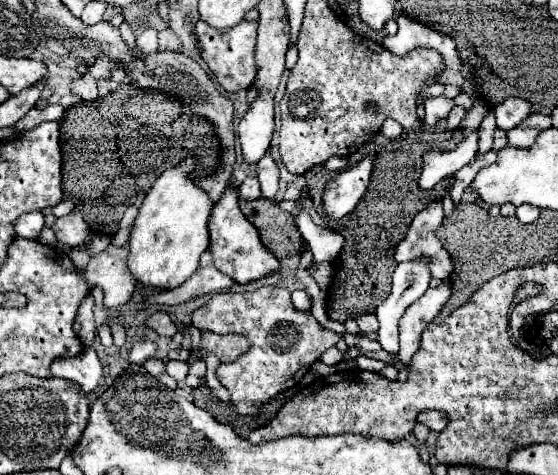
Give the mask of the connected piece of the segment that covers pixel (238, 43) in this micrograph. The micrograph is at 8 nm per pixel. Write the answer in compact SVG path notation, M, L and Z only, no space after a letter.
M197 20L193 24L193 32L197 36L197 42L201 46L199 56L207 62L209 70L221 84L225 92L239 92L243 88L251 88L257 76L255 63L255 45L257 44L257 24L255 22L239 22L231 30L217 30L205 24L203 20Z

